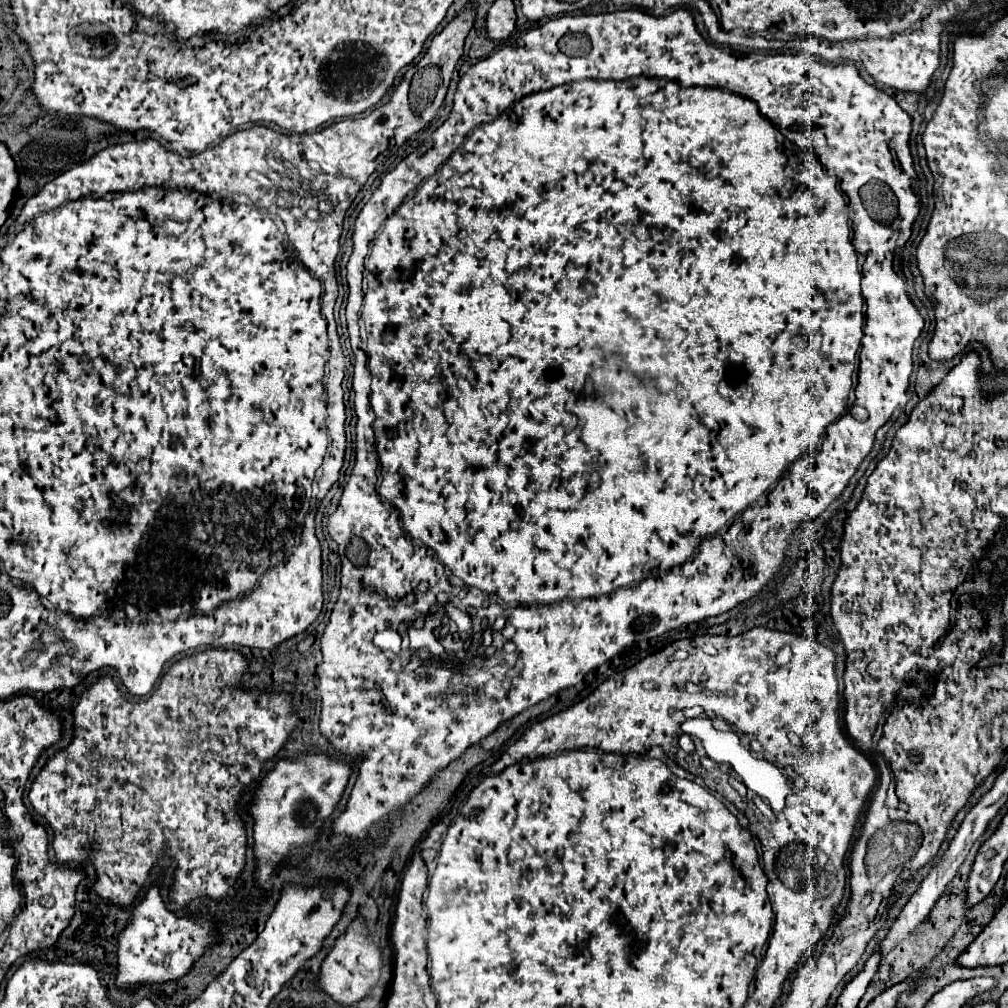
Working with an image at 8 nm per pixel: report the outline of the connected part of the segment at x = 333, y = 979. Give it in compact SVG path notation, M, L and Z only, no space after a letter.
M358 918L352 922L352 926L346 930L346 934L338 936L336 946L330 950L330 954L322 962L318 986L320 986L320 990L328 992L340 1004L356 1004L358 1000L362 1000L364 996L370 994L372 986L380 978L380 968L382 968L380 950L366 940L364 922Z

